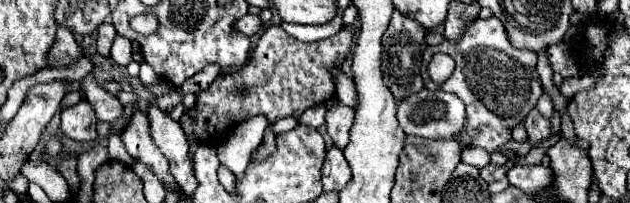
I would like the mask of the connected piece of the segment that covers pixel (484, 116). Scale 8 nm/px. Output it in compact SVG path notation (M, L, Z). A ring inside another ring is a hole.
M496 17L476 19L466 27L458 43L444 39L440 45L428 47L424 51L422 77L428 89L440 87L444 91L456 93L466 103L466 135L462 135L458 141L462 145L482 147L486 151L498 151L500 145L510 141L510 131L524 121L524 117L530 113L530 109L536 107L538 97L542 95L542 83L536 73L536 55L532 51L514 49L502 23ZM434 53L448 53L456 61L454 73L442 85L434 83L426 71Z

